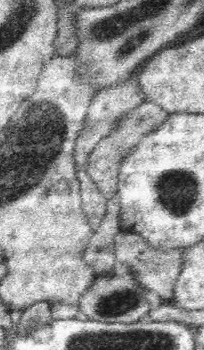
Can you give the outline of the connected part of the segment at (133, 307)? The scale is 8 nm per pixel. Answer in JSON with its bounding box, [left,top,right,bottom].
[79,274,151,323]

